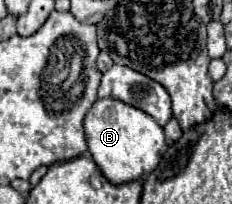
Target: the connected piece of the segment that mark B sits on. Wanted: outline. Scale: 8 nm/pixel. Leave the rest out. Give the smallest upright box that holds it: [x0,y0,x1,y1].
[84,98,168,184]

